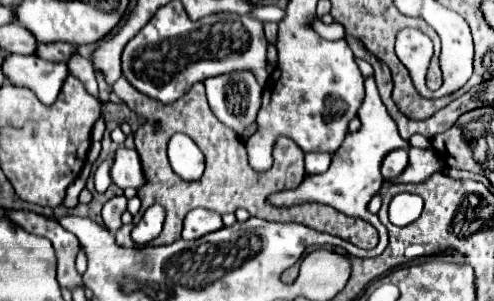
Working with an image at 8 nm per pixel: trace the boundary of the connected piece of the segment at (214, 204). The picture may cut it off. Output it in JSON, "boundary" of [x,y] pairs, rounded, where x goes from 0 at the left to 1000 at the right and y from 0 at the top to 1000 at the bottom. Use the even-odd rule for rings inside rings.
{"boundary":[[[245,252],[233,279],[229,279],[229,306],[241,319],[241,332],[257,339],[261,359],[277,379],[285,379],[294,392],[294,405],[285,412],[285,425],[277,425],[273,439],[273,485],[277,505],[285,518],[289,538],[289,565],[298,585],[298,611],[294,625],[281,625],[281,658],[285,658],[285,704],[269,724],[265,744],[247,748],[233,777],[233,797],[241,817],[265,824],[273,817],[273,804],[265,797],[265,764],[281,738],[281,724],[289,718],[289,704],[306,684],[306,678],[326,678],[334,691],[334,738],[330,738],[330,771],[306,797],[306,811],[322,817],[322,811],[346,811],[354,797],[362,797],[366,764],[370,764],[370,724],[379,718],[383,698],[391,691],[419,691],[431,698],[439,711],[460,711],[460,704],[476,704],[480,691],[496,691],[508,718],[545,731],[545,738],[601,738],[601,744],[617,744],[626,757],[638,757],[646,771],[666,771],[678,777],[686,791],[698,791],[715,811],[727,811],[727,824],[759,824],[767,804],[763,764],[747,744],[735,738],[727,724],[706,724],[690,704],[678,704],[670,684],[658,678],[609,678],[609,684],[593,684],[593,691],[557,691],[540,678],[540,651],[565,631],[593,631],[601,625],[613,591],[617,591],[617,558],[613,558],[613,498],[581,458],[565,458],[557,505],[553,505],[553,558],[545,571],[516,571],[504,538],[500,538],[500,498],[496,485],[484,472],[484,458],[476,458],[476,439],[468,439],[468,425],[460,425],[455,412],[447,412],[435,379],[427,372],[419,326],[415,326],[415,286],[411,272],[391,279],[391,292],[362,326],[350,346],[330,346],[322,332],[310,332],[285,306],[277,306],[257,266],[253,252]],[[322,405],[326,425],[314,439],[310,412]],[[354,439],[370,439],[379,452],[387,452],[395,465],[395,478],[411,498],[415,525],[419,525],[419,551],[411,585],[399,605],[374,605],[362,585],[350,578],[342,532],[334,518],[338,498],[338,472]]]}

